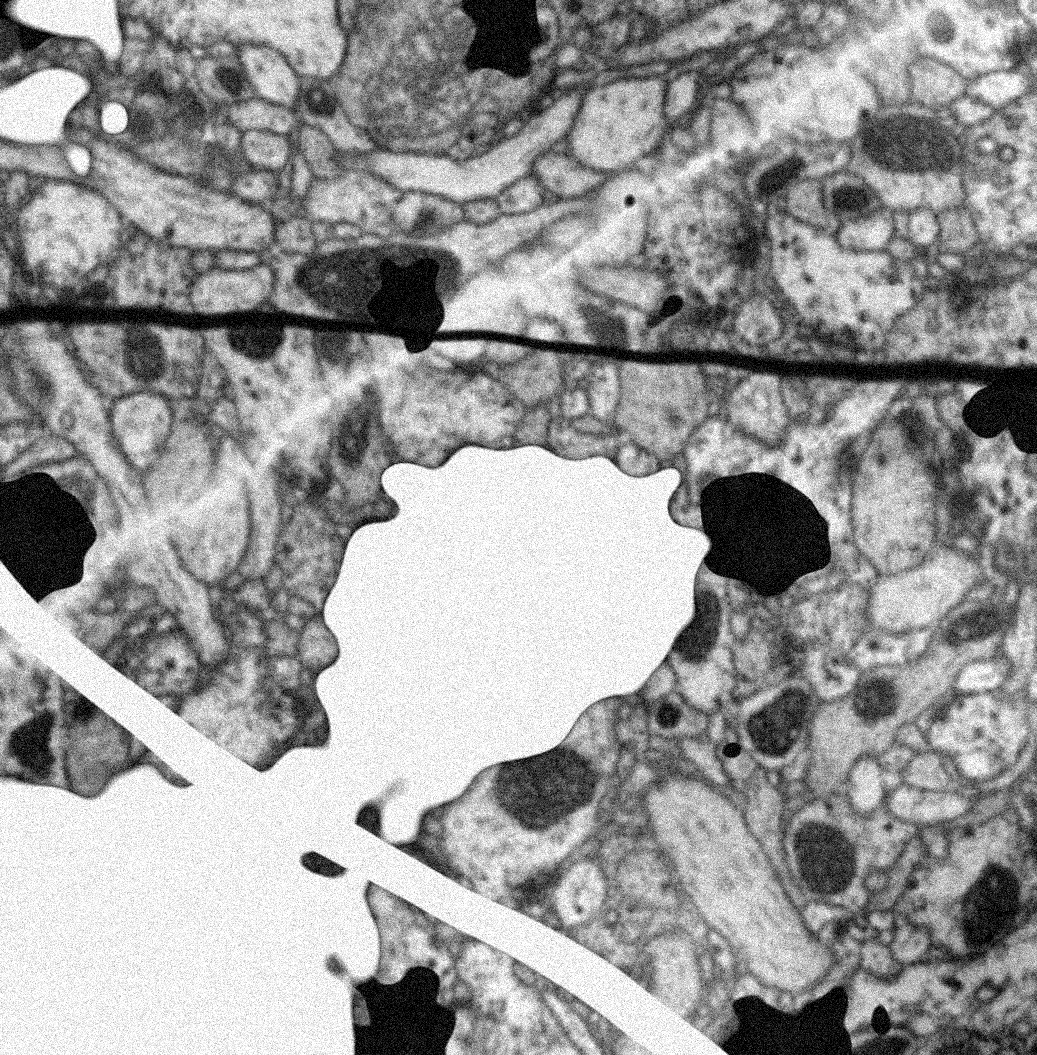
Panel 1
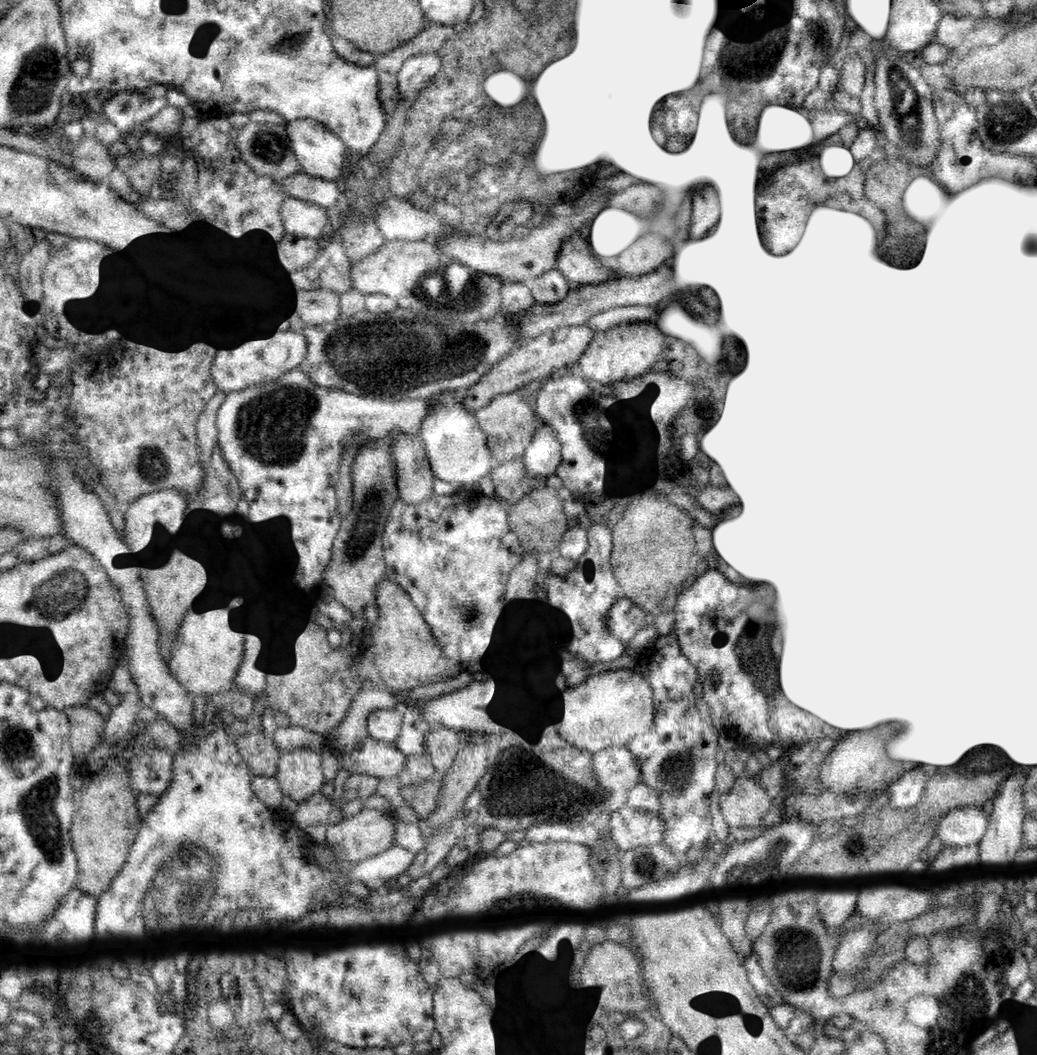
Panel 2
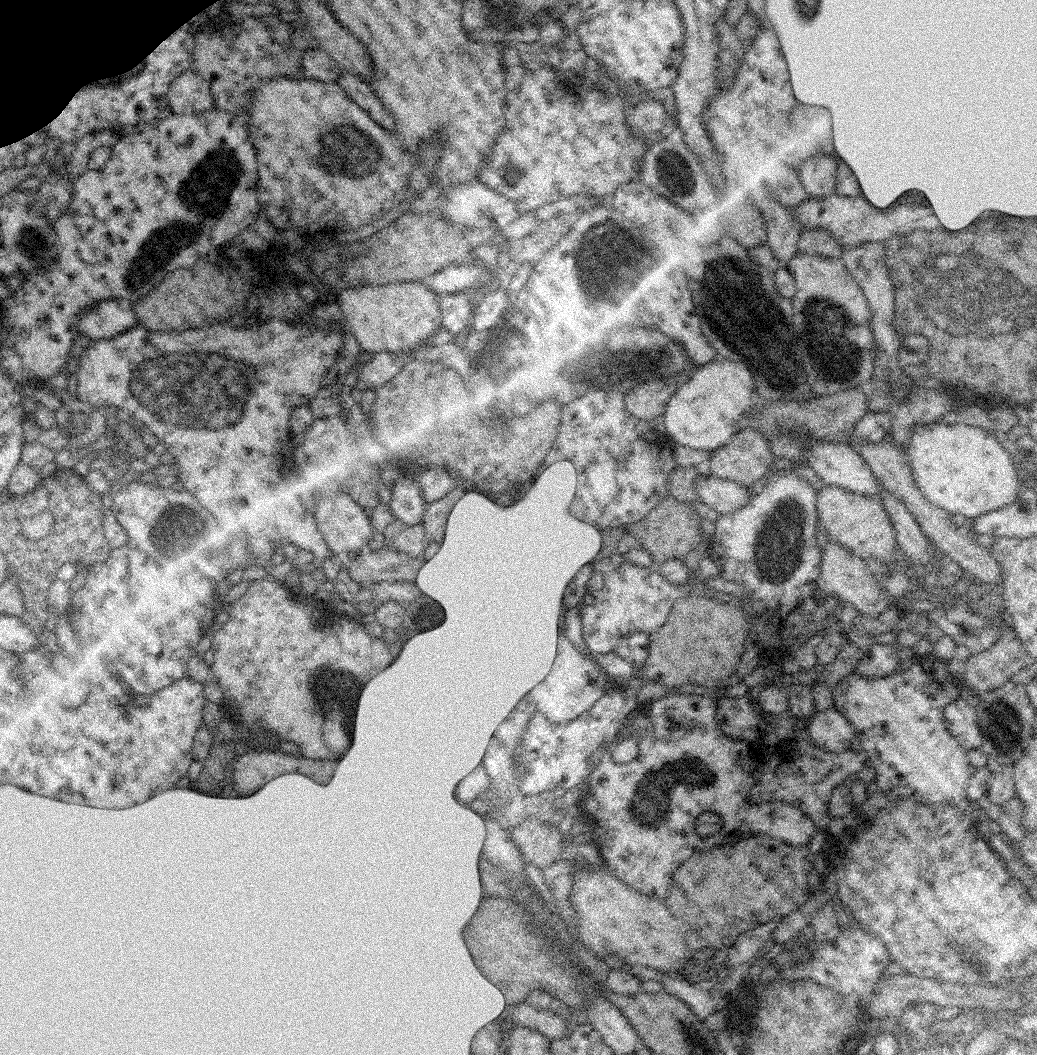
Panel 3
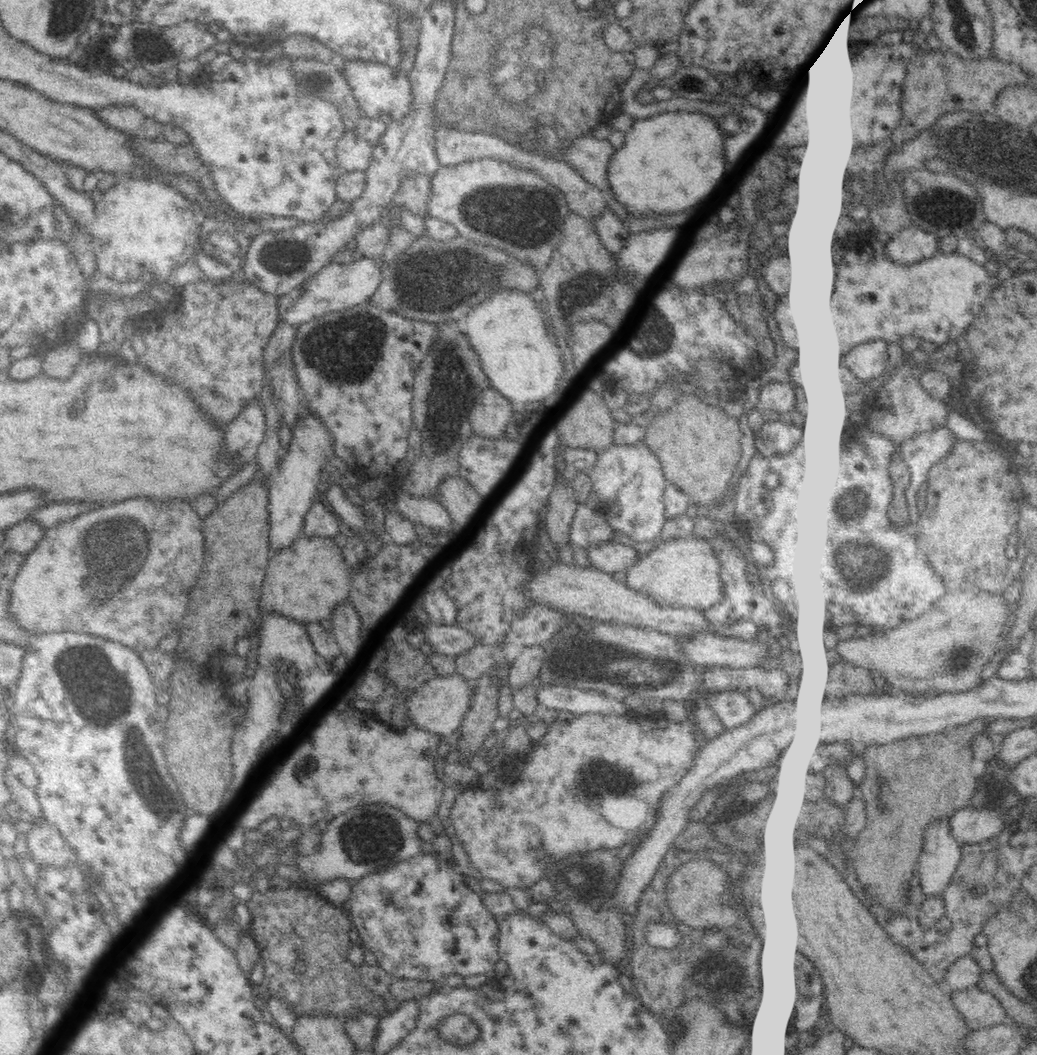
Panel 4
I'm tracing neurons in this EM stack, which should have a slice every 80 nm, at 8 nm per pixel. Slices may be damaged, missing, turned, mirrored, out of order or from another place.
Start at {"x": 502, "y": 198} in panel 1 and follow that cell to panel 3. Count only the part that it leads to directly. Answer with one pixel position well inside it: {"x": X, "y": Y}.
{"x": 873, "y": 428}

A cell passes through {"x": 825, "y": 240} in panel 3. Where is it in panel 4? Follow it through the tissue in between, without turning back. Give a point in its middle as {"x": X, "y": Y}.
{"x": 413, "y": 193}

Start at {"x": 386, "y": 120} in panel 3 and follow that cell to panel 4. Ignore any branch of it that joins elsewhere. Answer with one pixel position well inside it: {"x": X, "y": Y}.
{"x": 53, "y": 516}

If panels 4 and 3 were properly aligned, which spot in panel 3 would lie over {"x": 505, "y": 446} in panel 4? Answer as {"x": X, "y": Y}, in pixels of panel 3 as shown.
{"x": 618, "y": 427}

